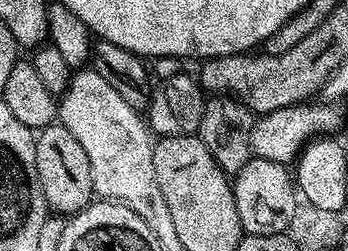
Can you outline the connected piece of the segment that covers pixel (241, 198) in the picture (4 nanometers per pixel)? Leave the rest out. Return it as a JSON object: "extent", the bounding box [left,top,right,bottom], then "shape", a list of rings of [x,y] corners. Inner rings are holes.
{"extent":[232,157,299,235],"shape":[[[252,157],[235,175],[232,184],[235,209],[239,209],[239,221],[244,234],[279,235],[288,232],[292,214],[299,204],[299,192],[286,164]]]}

